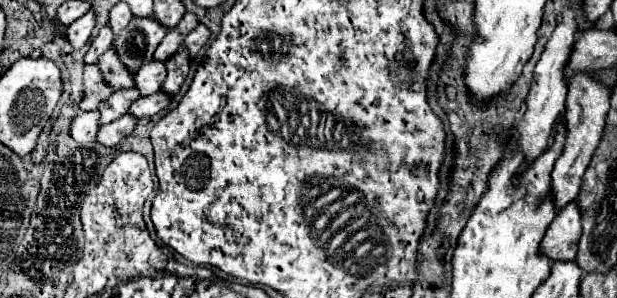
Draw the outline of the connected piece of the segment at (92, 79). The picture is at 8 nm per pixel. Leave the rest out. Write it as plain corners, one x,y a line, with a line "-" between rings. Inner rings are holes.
86,65
82,79
84,79
84,95
78,107
82,111
96,111
100,101
112,95
112,87
104,87
104,79
100,79
100,71
96,71
96,65

